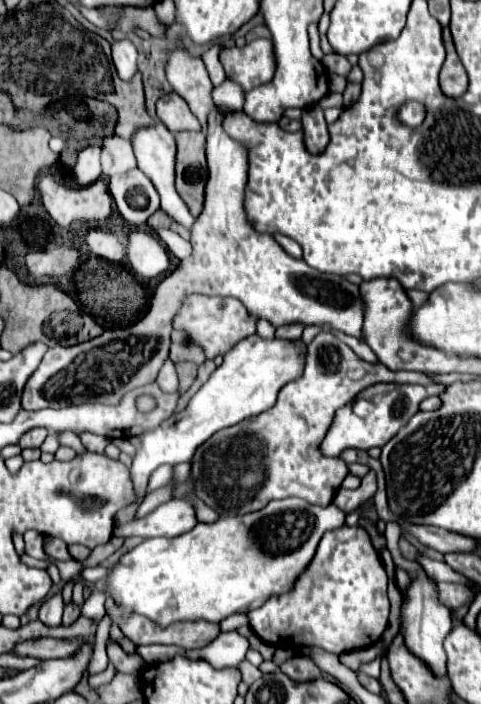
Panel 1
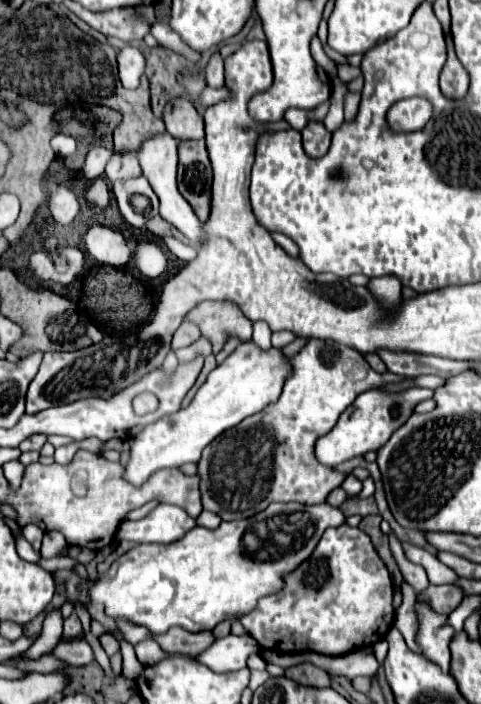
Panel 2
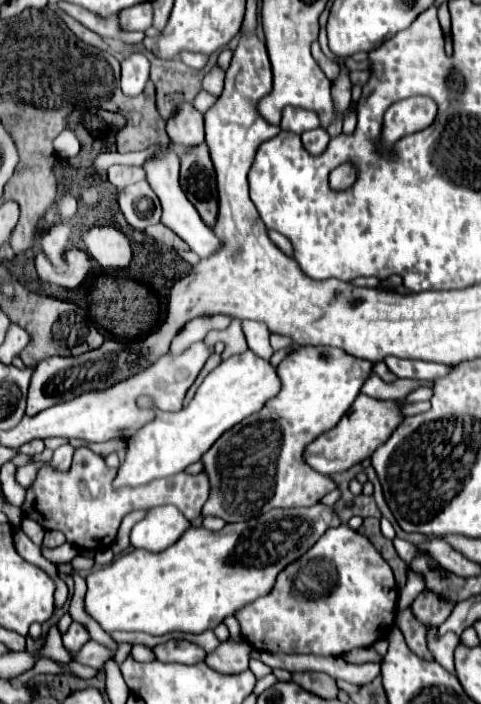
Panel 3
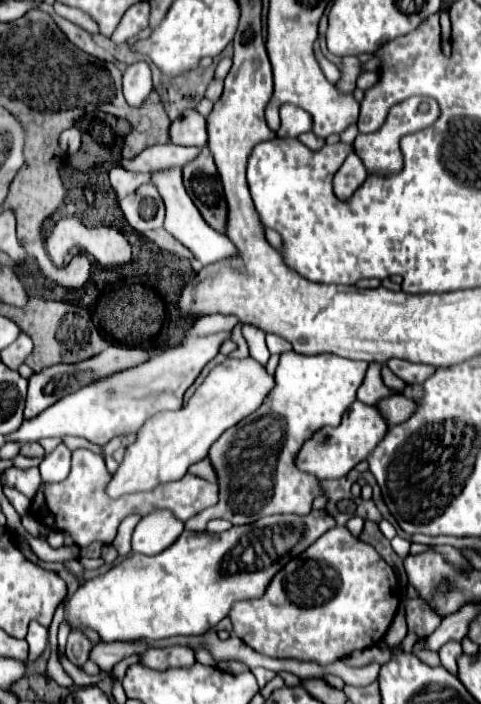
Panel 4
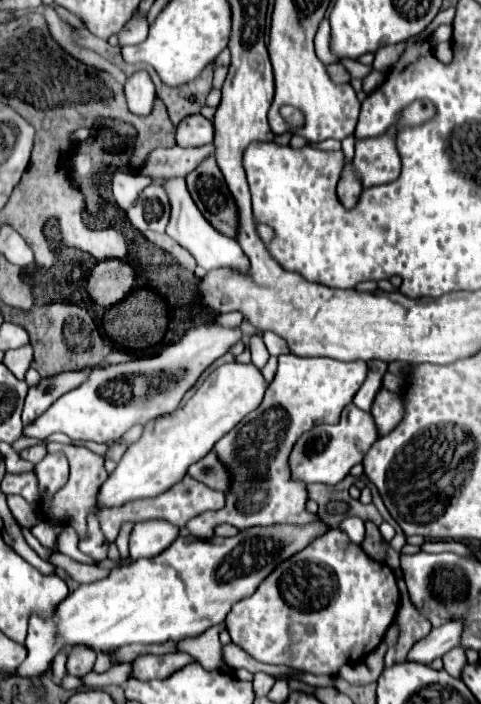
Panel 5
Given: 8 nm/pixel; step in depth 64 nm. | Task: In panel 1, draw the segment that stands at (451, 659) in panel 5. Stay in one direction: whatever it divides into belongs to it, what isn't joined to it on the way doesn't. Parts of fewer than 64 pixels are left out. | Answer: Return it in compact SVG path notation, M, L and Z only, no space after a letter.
M420 566L416 576L410 578L410 584L404 590L404 598L400 606L400 618L402 618L400 634L404 638L406 648L412 654L416 654L416 658L420 658L436 678L444 678L446 676L446 652L444 652L442 642L446 634L452 630L452 620L450 620L450 610L440 602L436 588L438 588L436 580L430 578L426 570Z

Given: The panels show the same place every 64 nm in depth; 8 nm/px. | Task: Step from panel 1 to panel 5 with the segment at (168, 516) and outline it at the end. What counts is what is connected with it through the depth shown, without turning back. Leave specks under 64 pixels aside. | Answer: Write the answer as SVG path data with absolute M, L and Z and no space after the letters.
M144 520L144 524L136 524L130 534L130 556L134 560L158 556L178 538L178 532L180 528L164 524L164 520Z

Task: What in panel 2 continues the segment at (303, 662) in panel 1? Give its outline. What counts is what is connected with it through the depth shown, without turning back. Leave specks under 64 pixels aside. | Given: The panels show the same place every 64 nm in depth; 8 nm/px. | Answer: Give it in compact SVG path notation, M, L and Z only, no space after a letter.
M310 662L286 668L284 676L298 682L298 684L304 684L304 686L316 686L316 688L330 686L330 676L326 674L326 670L310 664Z

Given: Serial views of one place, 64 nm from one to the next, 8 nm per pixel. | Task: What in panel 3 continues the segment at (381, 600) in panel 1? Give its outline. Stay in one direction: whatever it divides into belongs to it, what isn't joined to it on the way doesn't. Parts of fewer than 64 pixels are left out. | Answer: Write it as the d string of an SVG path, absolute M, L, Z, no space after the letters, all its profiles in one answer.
M340 524L338 528L328 528L302 558L278 574L276 586L270 594L248 604L236 614L236 618L242 626L242 636L260 652L344 656L354 648L372 646L394 626L396 600L396 582L386 560L366 536L352 530L348 524Z

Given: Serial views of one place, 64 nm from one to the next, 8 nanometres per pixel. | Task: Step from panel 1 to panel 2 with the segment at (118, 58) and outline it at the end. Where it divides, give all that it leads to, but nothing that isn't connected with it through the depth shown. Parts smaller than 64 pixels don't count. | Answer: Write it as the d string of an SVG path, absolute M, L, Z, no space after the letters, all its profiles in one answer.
M126 46L118 52L116 60L118 60L118 74L120 74L122 86L130 90L138 88L140 76L144 74L144 56L136 48Z

